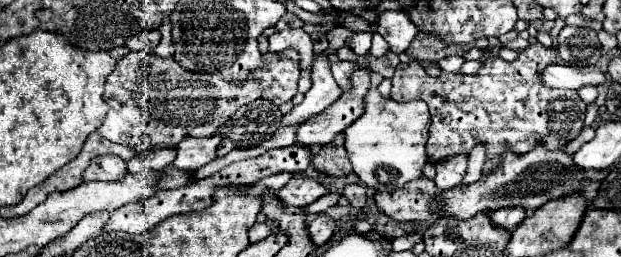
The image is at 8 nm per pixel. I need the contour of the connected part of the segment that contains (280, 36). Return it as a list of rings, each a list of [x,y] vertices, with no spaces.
[[[282,30],[270,36],[270,52],[280,52],[280,46],[294,48],[300,54],[301,75],[298,82],[298,91],[306,93],[311,85],[310,70],[314,52],[312,40],[304,30]]]

